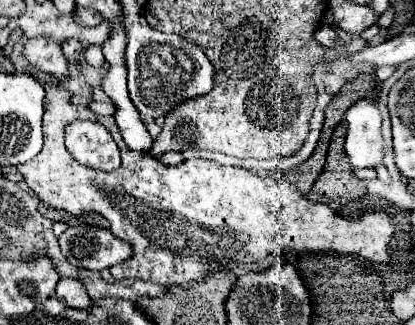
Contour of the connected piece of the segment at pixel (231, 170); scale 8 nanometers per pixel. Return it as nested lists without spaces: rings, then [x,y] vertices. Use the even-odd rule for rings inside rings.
[[[35,75],[35,79],[45,87],[45,99],[43,99],[43,151],[29,163],[19,165],[19,173],[25,177],[27,185],[37,193],[37,197],[55,209],[65,209],[73,215],[95,211],[109,219],[111,231],[115,237],[127,241],[135,249],[135,257],[123,261],[121,265],[111,267],[111,275],[115,279],[143,279],[143,281],[155,281],[161,285],[191,285],[191,281],[199,281],[203,273],[209,273],[211,269],[219,269],[219,265],[235,265],[235,263],[255,263],[261,261],[267,253],[273,249],[295,249],[303,253],[287,253],[289,255],[327,255],[327,251],[337,251],[345,255],[359,255],[367,261],[391,261],[391,255],[387,251],[389,241],[395,235],[393,221],[385,221],[387,213],[381,209],[365,207],[359,215],[343,217],[329,209],[327,205],[321,205],[317,201],[311,201],[305,197],[305,189],[311,187],[313,179],[323,171],[325,159],[309,157],[303,165],[297,165],[295,169],[278,169],[279,157],[271,159],[239,159],[233,155],[225,155],[219,151],[204,151],[200,149],[188,149],[182,151],[187,159],[179,167],[167,167],[159,159],[153,159],[151,153],[139,153],[131,151],[125,141],[119,135],[119,127],[115,119],[111,117],[95,117],[95,113],[89,109],[89,105],[73,105],[71,93],[63,87],[57,87],[53,83],[43,81]],[[73,119],[93,119],[101,125],[105,125],[111,133],[115,143],[121,147],[121,167],[115,171],[95,171],[85,165],[79,165],[73,161],[69,151],[65,149],[63,141],[63,129]],[[251,161],[275,161],[275,169],[269,171],[269,177],[261,177],[255,167],[249,167]]]

